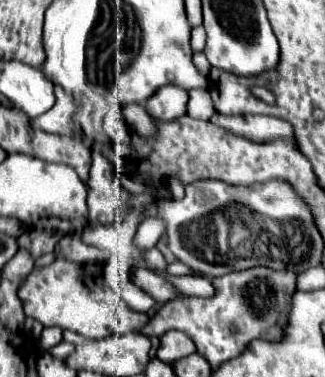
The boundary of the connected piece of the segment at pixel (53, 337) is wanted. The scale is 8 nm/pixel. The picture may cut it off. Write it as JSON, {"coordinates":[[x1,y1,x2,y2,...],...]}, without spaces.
{"coordinates":[[50,327,50,329,44,329,42,335,40,335,40,345,44,351,50,351,54,345,58,345,62,341,62,331,56,329,56,327]]}

